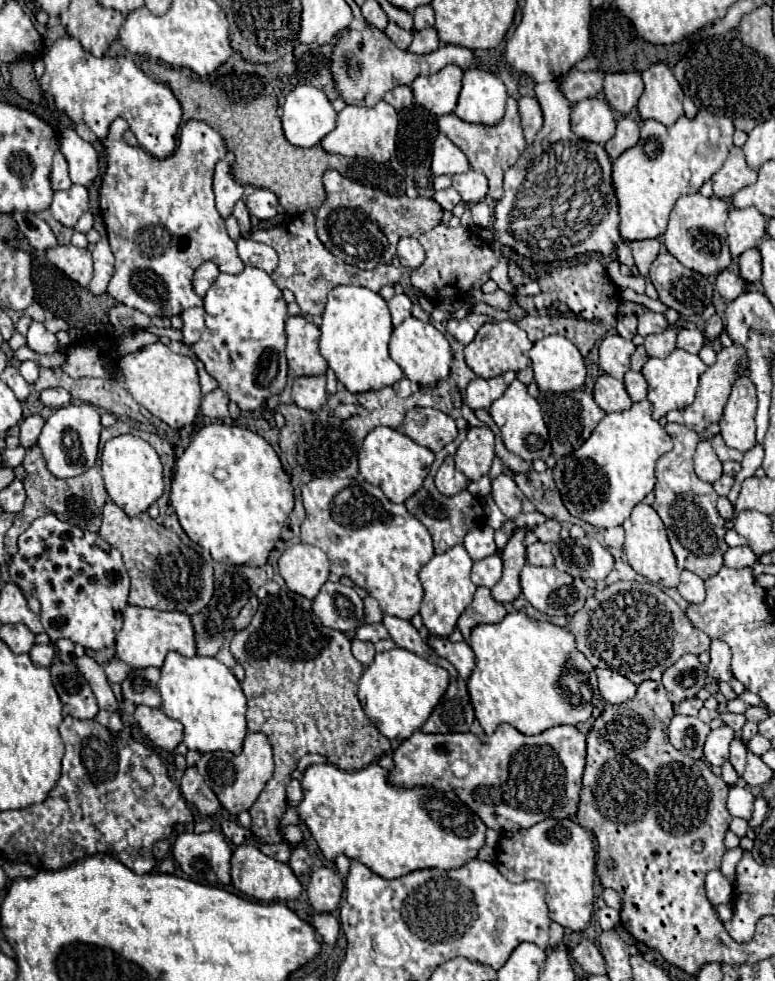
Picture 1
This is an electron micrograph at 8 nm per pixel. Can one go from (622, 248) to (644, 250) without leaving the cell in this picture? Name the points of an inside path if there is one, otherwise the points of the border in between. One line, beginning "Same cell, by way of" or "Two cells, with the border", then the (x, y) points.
Two cells, with the border (628, 242), (636, 266)

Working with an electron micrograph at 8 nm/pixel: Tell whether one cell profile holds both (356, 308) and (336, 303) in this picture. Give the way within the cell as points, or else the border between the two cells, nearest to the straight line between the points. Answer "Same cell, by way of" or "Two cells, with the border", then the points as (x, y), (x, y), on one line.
Same cell, by way of (344, 308)

